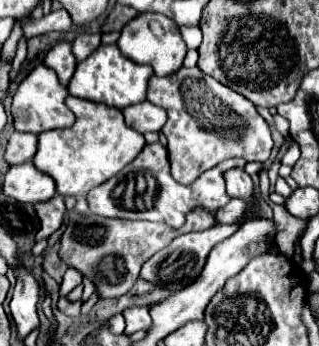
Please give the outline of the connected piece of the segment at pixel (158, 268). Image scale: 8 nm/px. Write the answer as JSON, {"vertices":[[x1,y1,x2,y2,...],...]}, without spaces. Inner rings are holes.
{"vertices":[[231,224,231,226,213,226,209,230,203,230,203,232,191,232,191,234,183,234,179,238,175,238,167,248,159,250,157,254,153,254,141,268,141,274,139,278,151,282,151,284,157,284,161,288,167,288,171,292,177,292,177,290,183,290,185,286,189,286,203,270,203,264,205,264,205,258,209,254,209,250,223,242,225,238,229,238,235,230,237,230,239,224]]}

